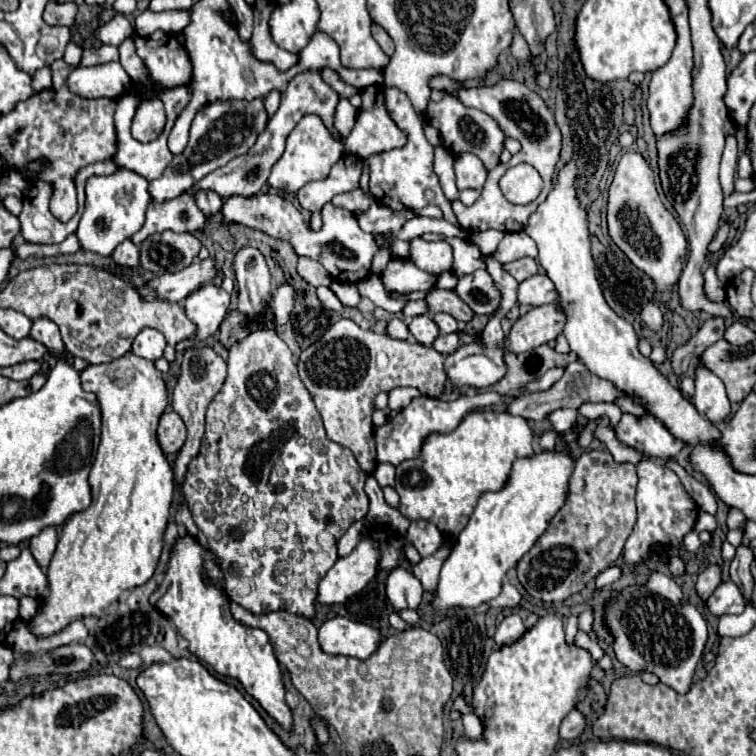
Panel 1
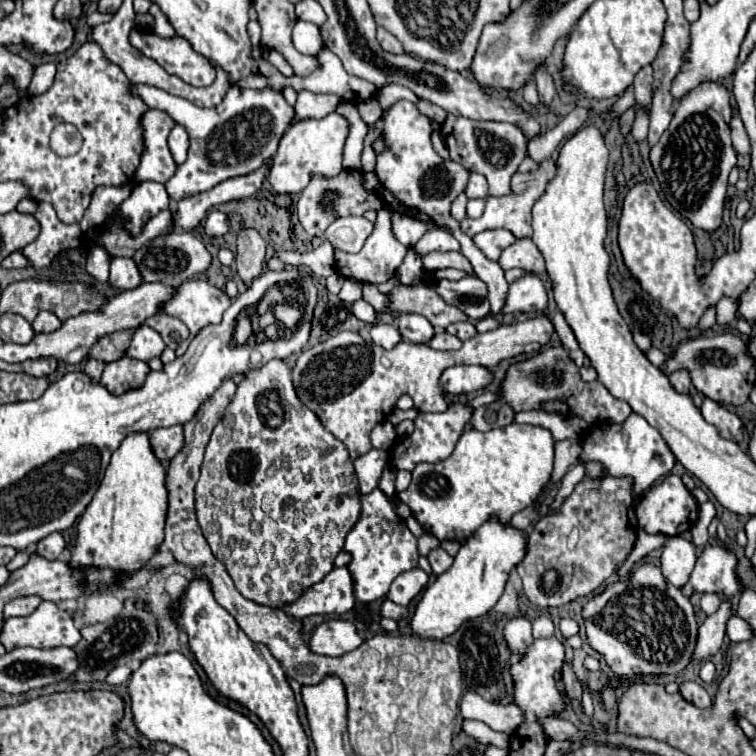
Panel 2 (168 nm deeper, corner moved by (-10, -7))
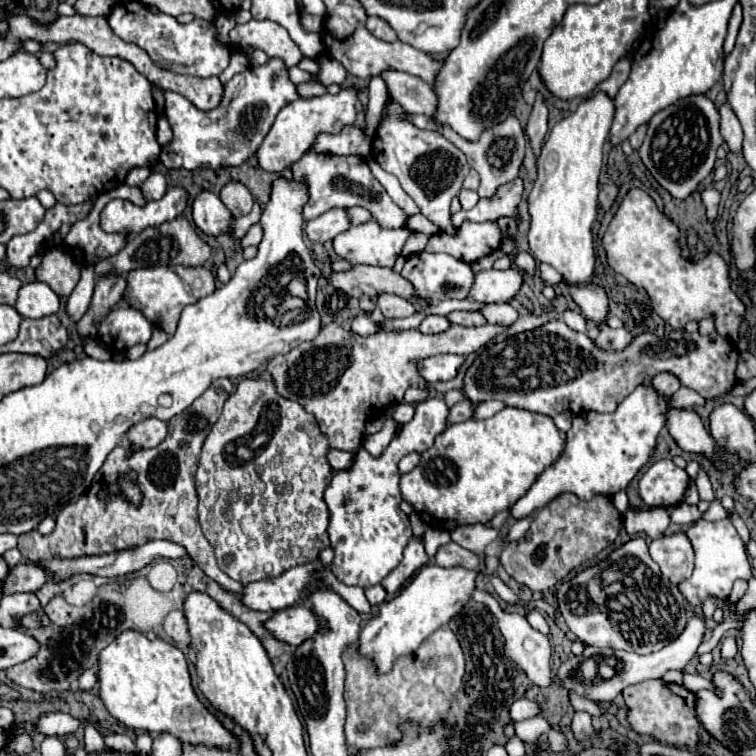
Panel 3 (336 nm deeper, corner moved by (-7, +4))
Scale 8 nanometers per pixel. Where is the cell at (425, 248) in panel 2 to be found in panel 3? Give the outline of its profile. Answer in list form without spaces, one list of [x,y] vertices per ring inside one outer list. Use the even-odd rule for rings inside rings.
[[[413,232],[409,236],[409,240],[405,242],[405,248],[403,248],[403,256],[409,256],[409,254],[419,254],[425,250],[425,244],[429,242],[431,234],[423,234],[423,232]]]

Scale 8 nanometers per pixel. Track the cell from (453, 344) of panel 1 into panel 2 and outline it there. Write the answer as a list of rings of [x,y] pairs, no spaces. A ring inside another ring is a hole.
[[[438,331],[434,335],[434,339],[430,339],[428,343],[432,349],[440,349],[440,351],[448,351],[448,349],[460,349],[462,347],[462,341],[446,331]]]

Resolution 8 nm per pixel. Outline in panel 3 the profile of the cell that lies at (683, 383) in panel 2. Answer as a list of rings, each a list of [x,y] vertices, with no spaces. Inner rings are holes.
[[[659,372],[653,376],[653,388],[663,396],[673,396],[681,388],[681,382],[671,372]]]

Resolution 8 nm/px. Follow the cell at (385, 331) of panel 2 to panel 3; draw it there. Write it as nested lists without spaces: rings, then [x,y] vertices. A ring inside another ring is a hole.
[[[359,314],[353,320],[353,332],[361,334],[361,336],[371,336],[371,334],[377,334],[379,330],[381,330],[381,322],[373,320],[369,314]]]

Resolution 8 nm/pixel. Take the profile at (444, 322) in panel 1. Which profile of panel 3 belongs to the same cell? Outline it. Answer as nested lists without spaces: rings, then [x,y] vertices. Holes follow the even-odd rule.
[[[451,312],[449,316],[449,322],[451,324],[459,324],[459,326],[483,326],[485,324],[485,318],[481,312]]]

